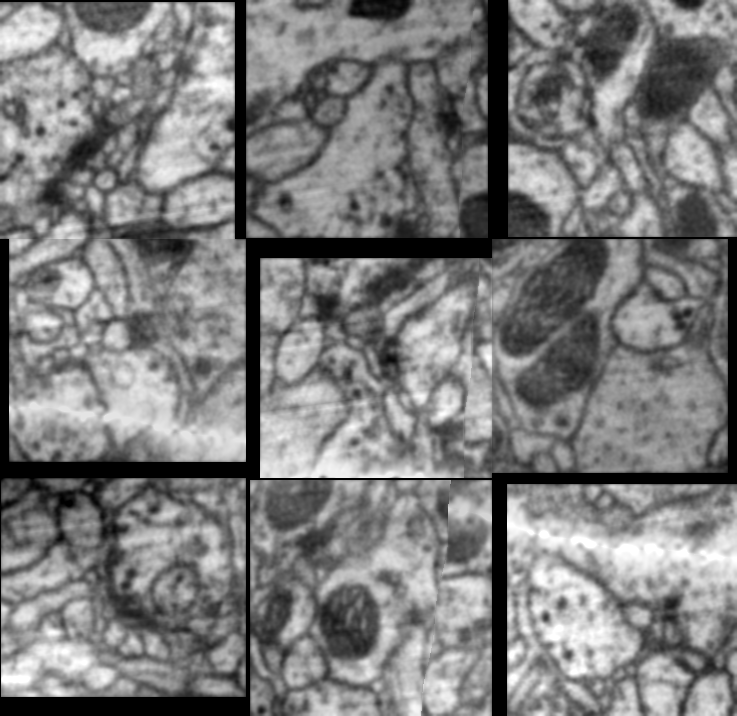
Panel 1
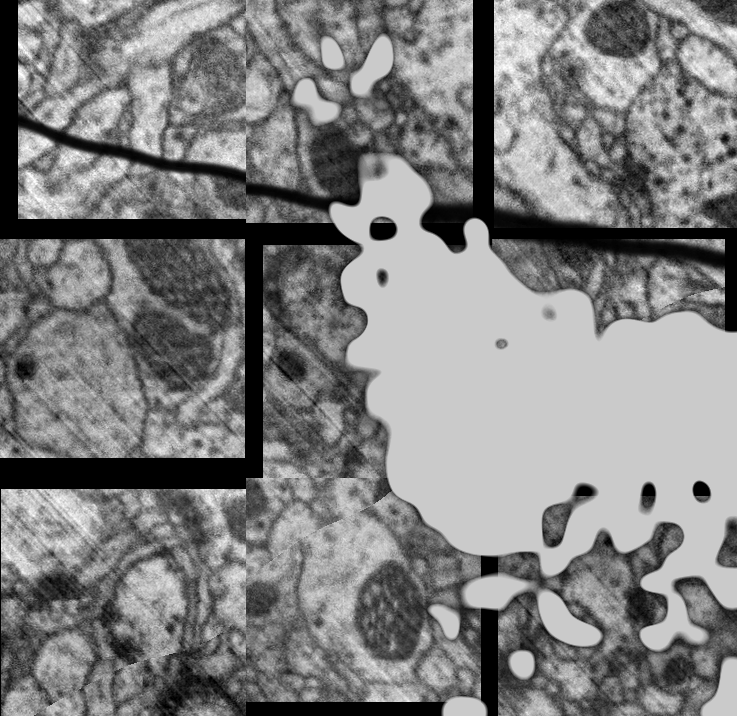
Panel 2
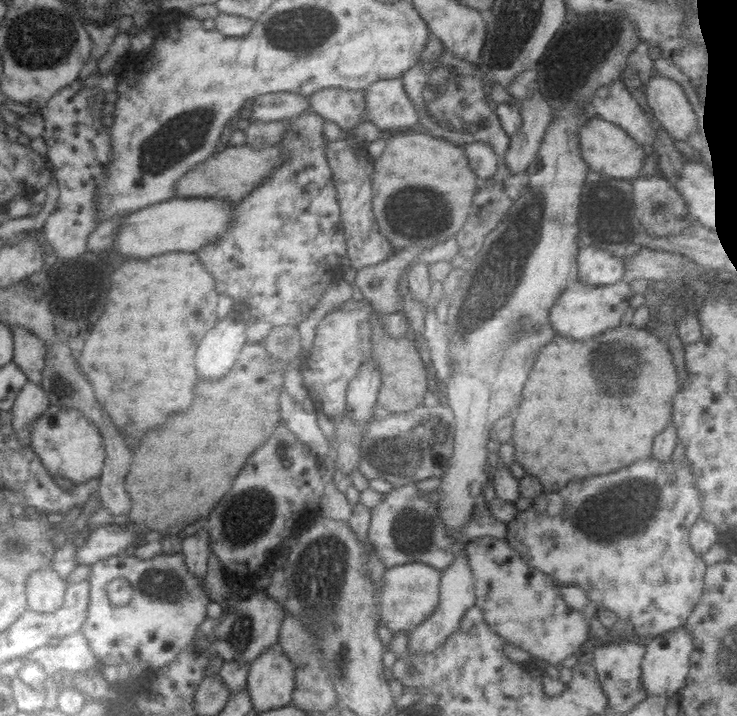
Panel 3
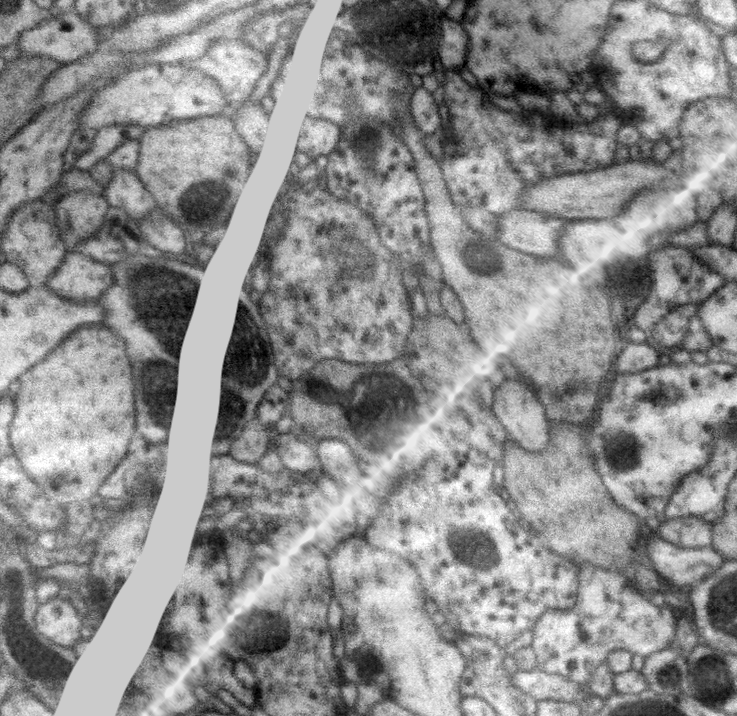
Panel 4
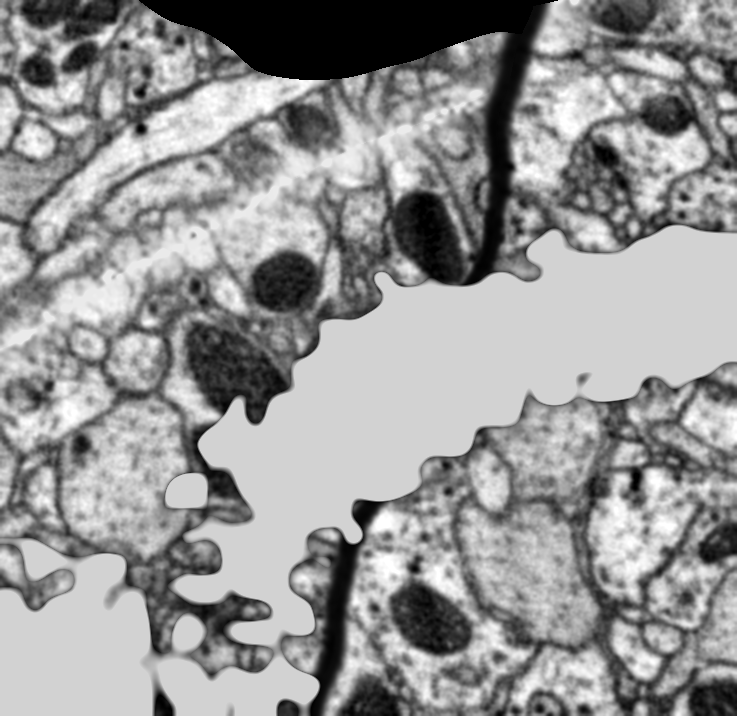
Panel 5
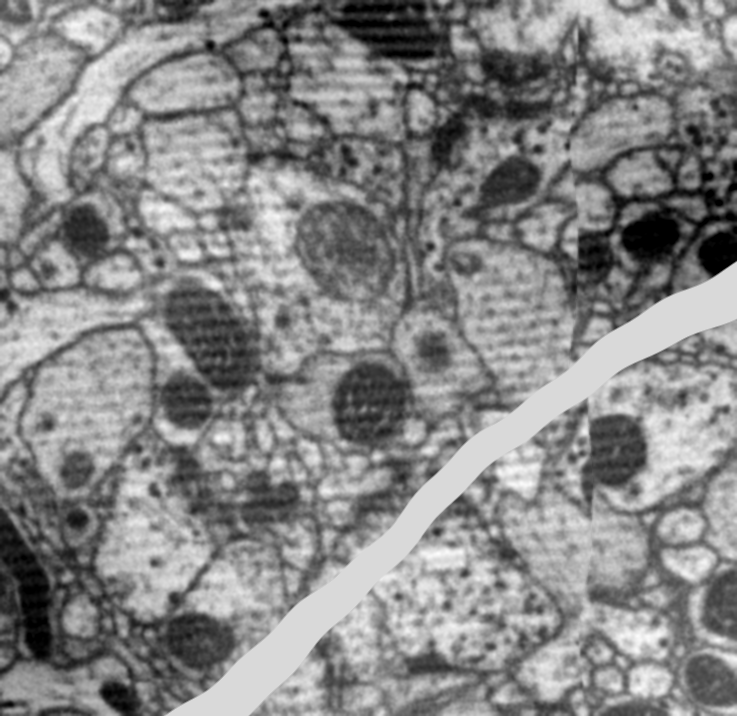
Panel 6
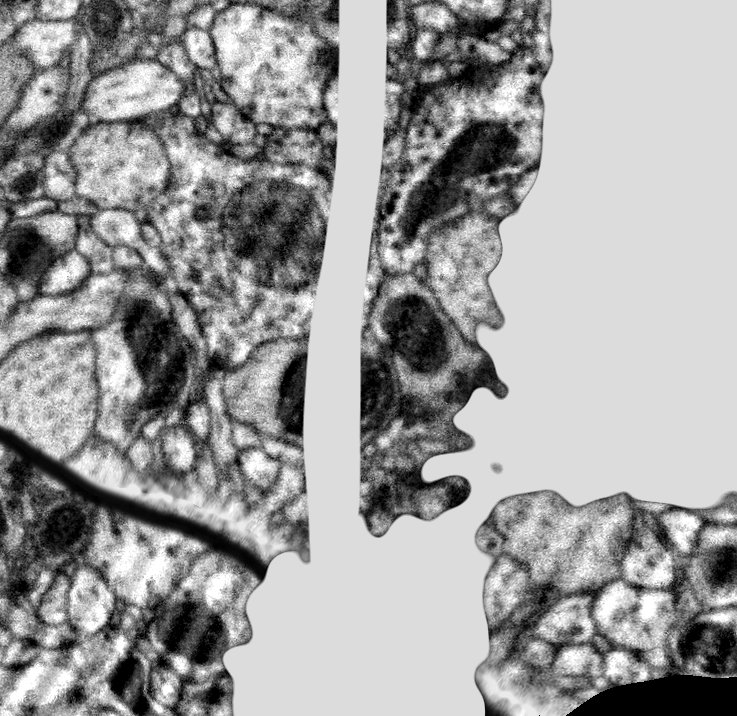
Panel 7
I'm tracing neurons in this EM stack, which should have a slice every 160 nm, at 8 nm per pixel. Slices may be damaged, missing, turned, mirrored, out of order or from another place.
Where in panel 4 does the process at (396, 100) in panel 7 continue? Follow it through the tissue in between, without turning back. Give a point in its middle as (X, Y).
(427, 114)

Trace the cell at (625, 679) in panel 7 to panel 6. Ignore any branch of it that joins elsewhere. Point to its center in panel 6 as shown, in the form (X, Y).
(649, 681)

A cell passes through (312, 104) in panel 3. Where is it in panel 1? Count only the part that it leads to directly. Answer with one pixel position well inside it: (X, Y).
(428, 160)

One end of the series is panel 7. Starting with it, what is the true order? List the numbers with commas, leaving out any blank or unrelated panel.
7, 6, 4, 5, 2, 1, 3

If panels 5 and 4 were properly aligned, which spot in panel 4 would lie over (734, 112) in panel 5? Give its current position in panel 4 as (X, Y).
(733, 33)

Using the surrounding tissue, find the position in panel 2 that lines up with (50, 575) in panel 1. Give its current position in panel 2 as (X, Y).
(700, 616)

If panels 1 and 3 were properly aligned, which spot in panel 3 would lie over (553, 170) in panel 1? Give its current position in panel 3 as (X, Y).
(457, 159)

